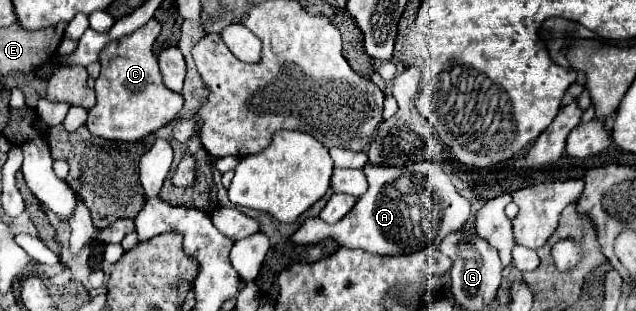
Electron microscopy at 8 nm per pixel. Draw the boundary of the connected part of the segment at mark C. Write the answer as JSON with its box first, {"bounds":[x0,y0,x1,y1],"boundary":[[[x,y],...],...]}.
{"bounds":[86,17,182,143],"boundary":[[[152,17],[134,33],[108,43],[100,51],[100,77],[96,79],[96,105],[88,111],[86,127],[92,135],[108,141],[136,143],[178,117],[182,95],[166,89],[152,53],[152,45],[160,33],[160,23]]]}

